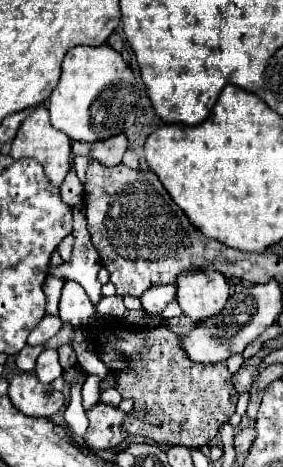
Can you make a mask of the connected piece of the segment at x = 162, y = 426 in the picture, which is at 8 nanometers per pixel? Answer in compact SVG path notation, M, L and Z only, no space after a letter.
M104 326L94 336L98 340L96 354L116 374L116 388L122 398L134 398L134 408L148 410L144 418L130 418L124 424L130 436L146 436L156 444L202 448L236 412L238 392L226 364L196 364L188 360L178 336L166 326L148 330Z

